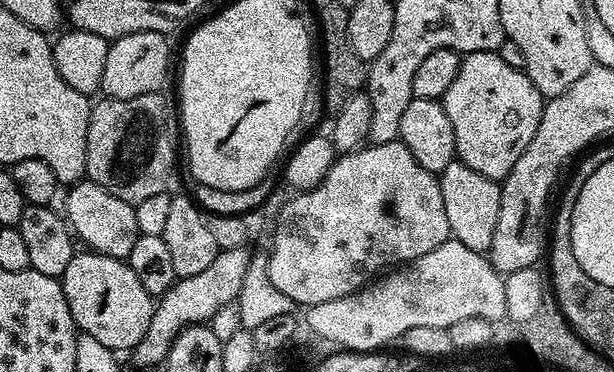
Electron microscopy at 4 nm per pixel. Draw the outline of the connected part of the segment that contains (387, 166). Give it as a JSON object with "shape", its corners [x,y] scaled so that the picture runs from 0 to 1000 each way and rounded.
{"shape":[[[651,374],[622,387],[603,384],[580,409],[550,417],[533,478],[520,489],[520,500],[472,530],[459,554],[451,605],[445,613],[438,723],[441,761],[484,823],[559,801],[593,774],[622,726],[697,683],[708,672],[708,661],[733,642],[728,565],[721,565],[718,487],[676,435],[676,414],[669,414]]]}

